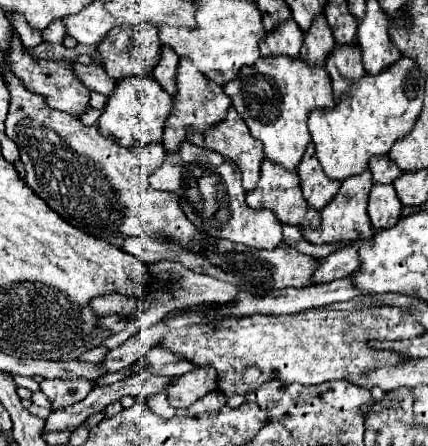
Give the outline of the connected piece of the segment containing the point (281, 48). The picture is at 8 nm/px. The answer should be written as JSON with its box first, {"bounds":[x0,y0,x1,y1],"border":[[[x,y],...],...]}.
{"bounds":[261,19,303,59],"border":[[[289,19],[289,23],[283,23],[283,27],[277,27],[273,33],[267,33],[263,37],[261,55],[263,57],[287,55],[289,59],[297,59],[301,45],[303,45],[303,31],[297,27],[293,19]]]}

